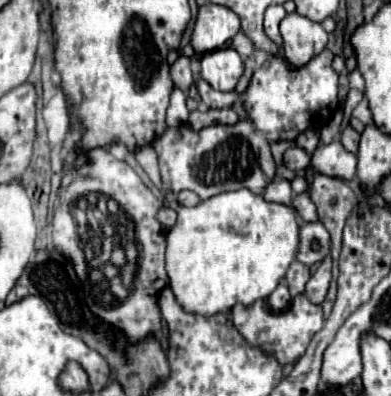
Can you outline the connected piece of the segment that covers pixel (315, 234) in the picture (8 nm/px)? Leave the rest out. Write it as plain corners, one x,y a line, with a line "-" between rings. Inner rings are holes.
301,222
299,228
301,242
297,250
297,260
311,266
321,262
329,254
329,232
321,222

